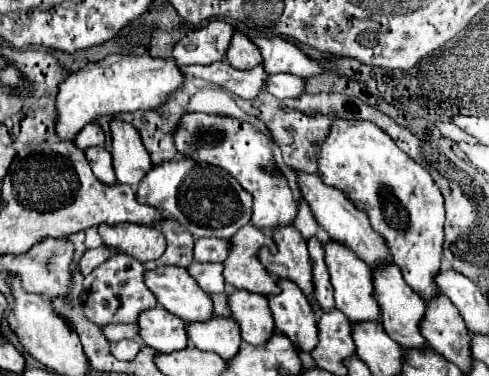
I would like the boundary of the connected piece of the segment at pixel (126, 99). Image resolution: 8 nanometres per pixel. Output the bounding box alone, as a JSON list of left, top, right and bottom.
[56,55,182,141]

